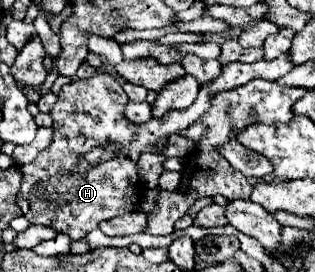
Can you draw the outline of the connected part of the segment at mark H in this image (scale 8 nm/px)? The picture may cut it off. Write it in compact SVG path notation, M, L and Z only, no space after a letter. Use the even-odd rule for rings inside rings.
M281 55L273 61L255 63L229 63L223 65L223 73L209 85L203 85L197 101L181 111L169 111L163 119L135 125L123 117L127 95L121 83L99 73L89 79L73 79L63 87L57 105L51 111L53 117L53 143L45 147L31 163L21 165L21 189L17 193L17 205L23 217L31 225L51 227L55 233L63 233L71 239L71 253L85 253L89 249L83 239L103 219L131 213L137 209L143 183L137 177L137 157L143 151L157 153L169 135L187 129L197 117L209 109L209 101L217 91L229 91L245 85L251 79L275 81L293 69L289 55Z

